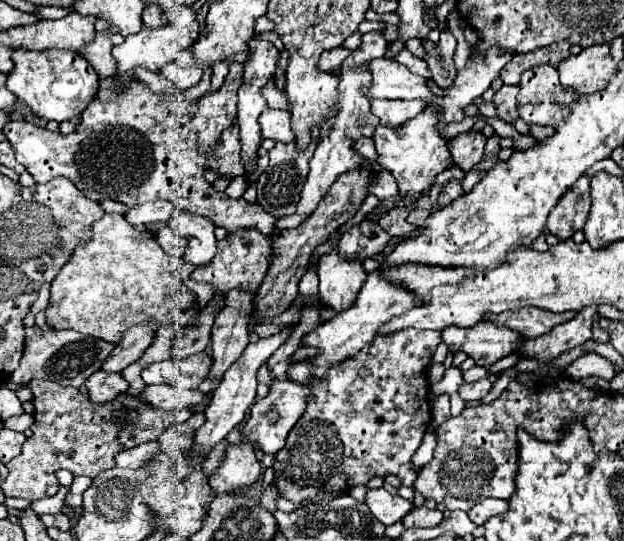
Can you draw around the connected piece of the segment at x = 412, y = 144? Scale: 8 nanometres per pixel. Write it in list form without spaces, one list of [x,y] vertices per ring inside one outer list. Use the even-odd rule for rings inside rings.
[[[427,107],[419,117],[407,121],[401,127],[383,127],[379,125],[375,129],[373,141],[375,141],[375,149],[377,149],[377,161],[391,171],[391,175],[395,175],[397,185],[399,185],[399,193],[391,199],[381,199],[377,209],[381,211],[379,217],[383,217],[385,213],[389,213],[391,209],[395,209],[399,205],[399,201],[403,201],[409,193],[419,195],[421,191],[425,191],[429,185],[435,183],[437,173],[441,173],[443,169],[449,167],[451,163],[451,153],[447,149],[447,141],[437,133],[437,109],[435,107]]]

